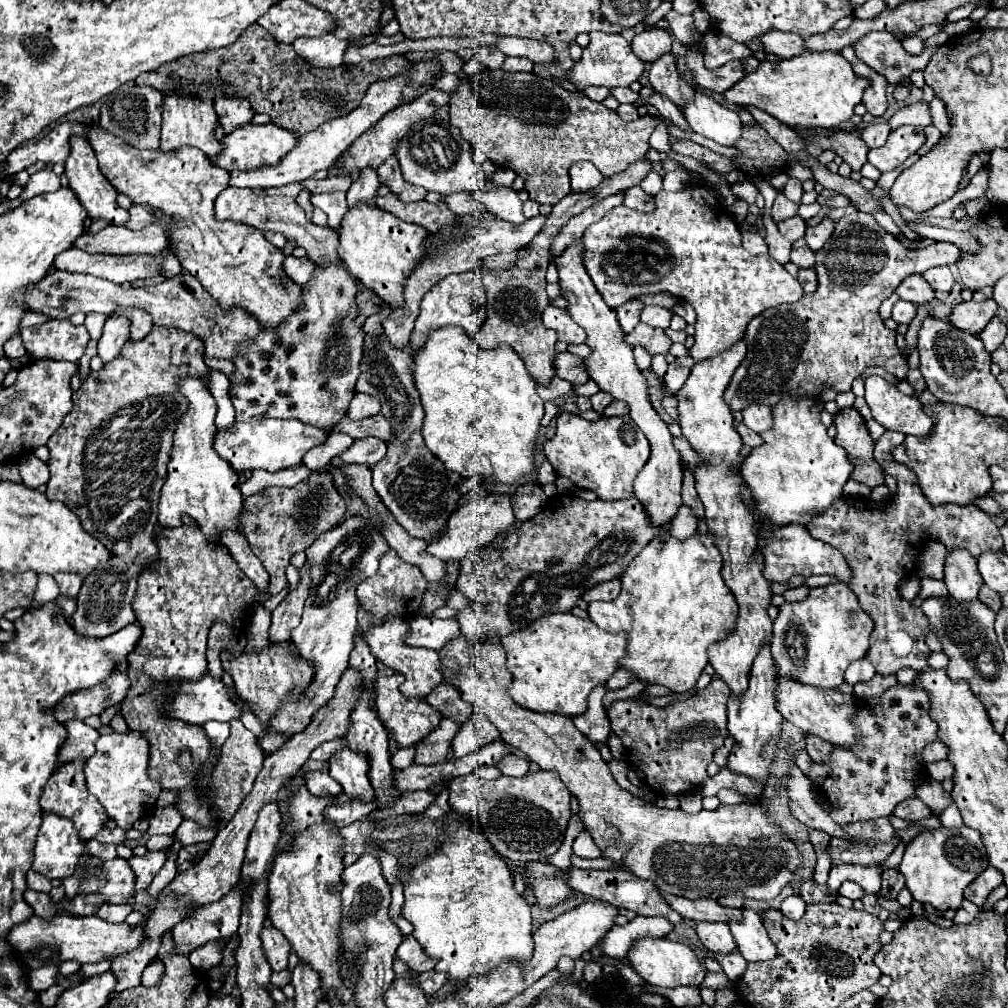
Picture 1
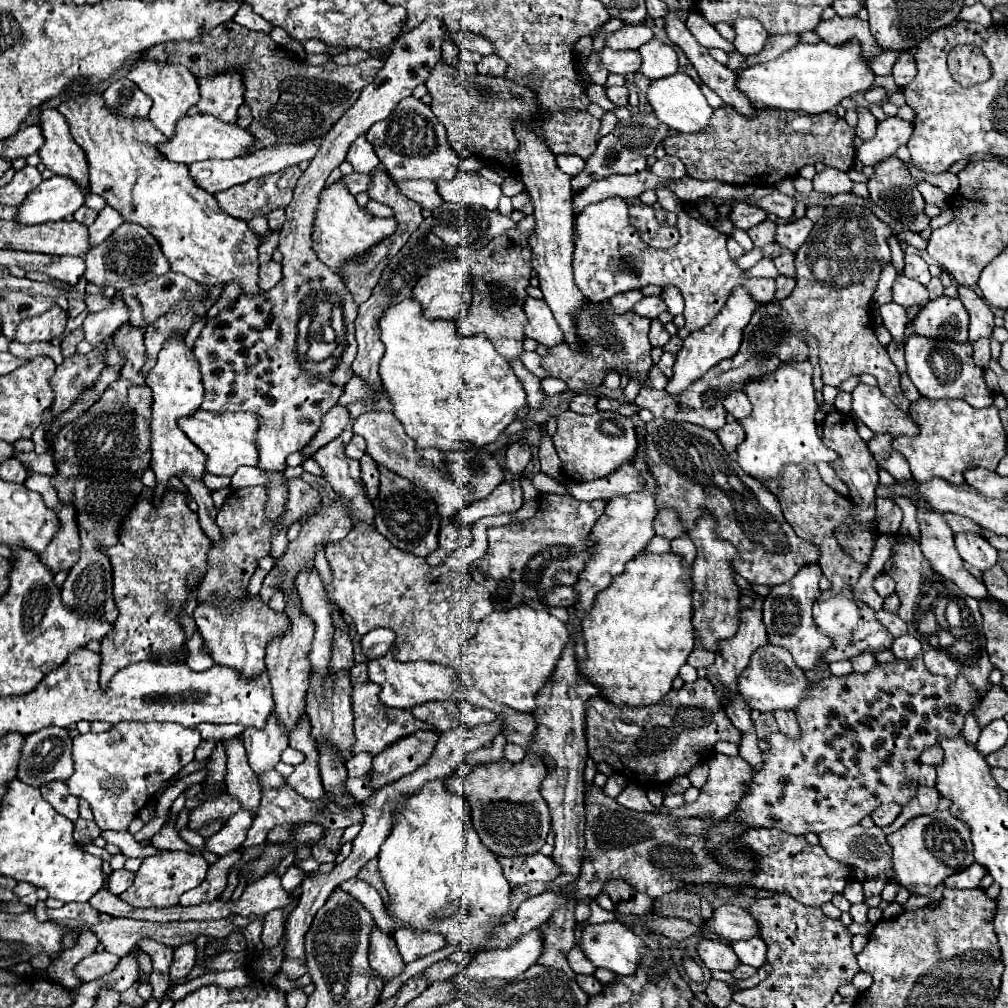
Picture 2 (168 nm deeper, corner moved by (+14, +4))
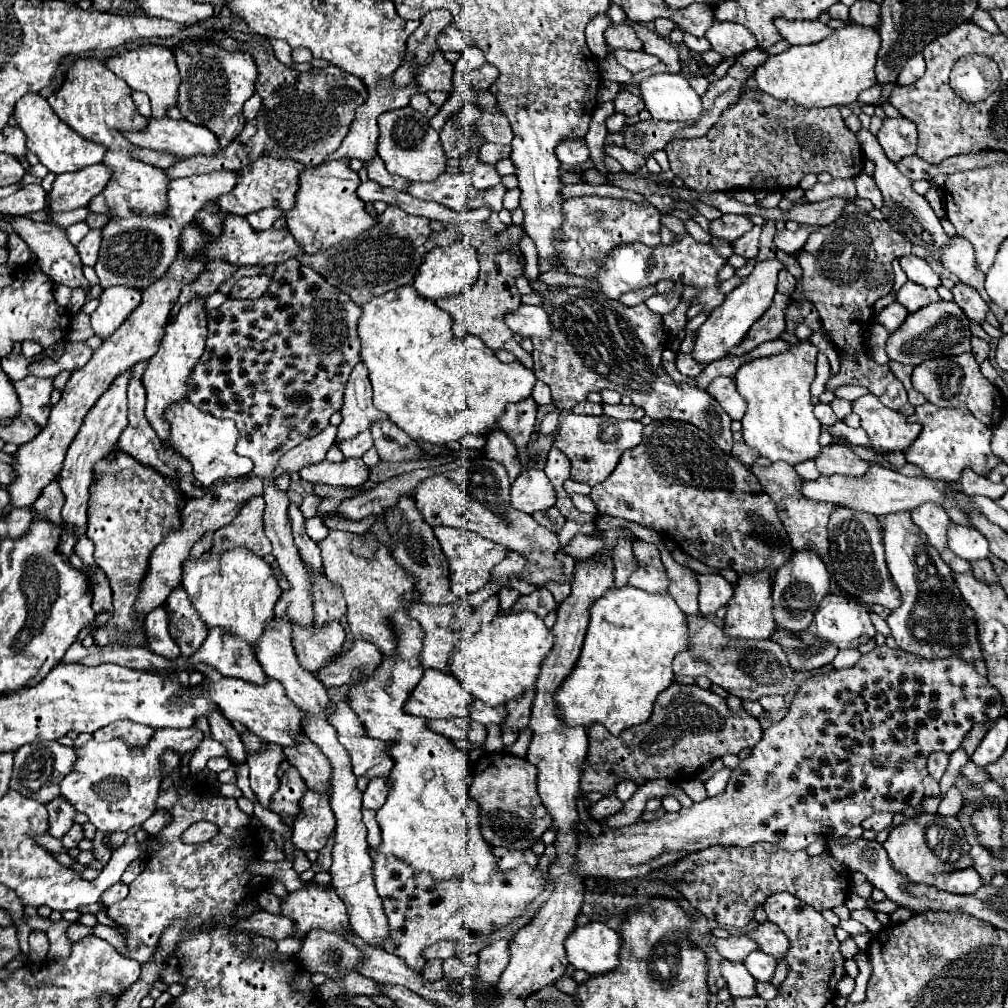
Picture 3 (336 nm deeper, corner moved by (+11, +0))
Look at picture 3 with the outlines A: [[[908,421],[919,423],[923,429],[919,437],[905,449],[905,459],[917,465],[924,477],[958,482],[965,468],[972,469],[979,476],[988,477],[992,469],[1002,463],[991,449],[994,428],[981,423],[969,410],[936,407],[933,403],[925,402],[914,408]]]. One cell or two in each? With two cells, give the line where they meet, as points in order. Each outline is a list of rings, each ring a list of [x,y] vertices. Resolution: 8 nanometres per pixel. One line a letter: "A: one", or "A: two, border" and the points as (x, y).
A: one

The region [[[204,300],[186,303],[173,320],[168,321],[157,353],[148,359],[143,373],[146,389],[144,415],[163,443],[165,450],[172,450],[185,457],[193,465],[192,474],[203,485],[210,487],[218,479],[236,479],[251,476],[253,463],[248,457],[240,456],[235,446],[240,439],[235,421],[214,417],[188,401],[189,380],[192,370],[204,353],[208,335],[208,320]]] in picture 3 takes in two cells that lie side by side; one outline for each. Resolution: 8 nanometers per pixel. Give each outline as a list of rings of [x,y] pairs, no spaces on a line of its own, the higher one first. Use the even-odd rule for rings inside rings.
[[[196,299],[186,303],[177,312],[173,320],[168,321],[163,339],[157,353],[148,359],[148,366],[143,373],[143,385],[146,389],[146,406],[144,415],[163,443],[165,450],[174,450],[170,445],[171,430],[165,419],[165,410],[174,403],[188,401],[189,380],[192,370],[199,363],[204,353],[208,335],[208,320],[204,300]]]
[[[190,401],[168,406],[164,416],[170,426],[170,445],[173,445],[173,451],[185,457],[185,460],[193,465],[192,474],[203,485],[202,487],[210,487],[218,479],[232,477],[237,480],[238,477],[251,476],[252,461],[235,451],[240,439],[235,421],[214,417],[212,413],[198,409]]]

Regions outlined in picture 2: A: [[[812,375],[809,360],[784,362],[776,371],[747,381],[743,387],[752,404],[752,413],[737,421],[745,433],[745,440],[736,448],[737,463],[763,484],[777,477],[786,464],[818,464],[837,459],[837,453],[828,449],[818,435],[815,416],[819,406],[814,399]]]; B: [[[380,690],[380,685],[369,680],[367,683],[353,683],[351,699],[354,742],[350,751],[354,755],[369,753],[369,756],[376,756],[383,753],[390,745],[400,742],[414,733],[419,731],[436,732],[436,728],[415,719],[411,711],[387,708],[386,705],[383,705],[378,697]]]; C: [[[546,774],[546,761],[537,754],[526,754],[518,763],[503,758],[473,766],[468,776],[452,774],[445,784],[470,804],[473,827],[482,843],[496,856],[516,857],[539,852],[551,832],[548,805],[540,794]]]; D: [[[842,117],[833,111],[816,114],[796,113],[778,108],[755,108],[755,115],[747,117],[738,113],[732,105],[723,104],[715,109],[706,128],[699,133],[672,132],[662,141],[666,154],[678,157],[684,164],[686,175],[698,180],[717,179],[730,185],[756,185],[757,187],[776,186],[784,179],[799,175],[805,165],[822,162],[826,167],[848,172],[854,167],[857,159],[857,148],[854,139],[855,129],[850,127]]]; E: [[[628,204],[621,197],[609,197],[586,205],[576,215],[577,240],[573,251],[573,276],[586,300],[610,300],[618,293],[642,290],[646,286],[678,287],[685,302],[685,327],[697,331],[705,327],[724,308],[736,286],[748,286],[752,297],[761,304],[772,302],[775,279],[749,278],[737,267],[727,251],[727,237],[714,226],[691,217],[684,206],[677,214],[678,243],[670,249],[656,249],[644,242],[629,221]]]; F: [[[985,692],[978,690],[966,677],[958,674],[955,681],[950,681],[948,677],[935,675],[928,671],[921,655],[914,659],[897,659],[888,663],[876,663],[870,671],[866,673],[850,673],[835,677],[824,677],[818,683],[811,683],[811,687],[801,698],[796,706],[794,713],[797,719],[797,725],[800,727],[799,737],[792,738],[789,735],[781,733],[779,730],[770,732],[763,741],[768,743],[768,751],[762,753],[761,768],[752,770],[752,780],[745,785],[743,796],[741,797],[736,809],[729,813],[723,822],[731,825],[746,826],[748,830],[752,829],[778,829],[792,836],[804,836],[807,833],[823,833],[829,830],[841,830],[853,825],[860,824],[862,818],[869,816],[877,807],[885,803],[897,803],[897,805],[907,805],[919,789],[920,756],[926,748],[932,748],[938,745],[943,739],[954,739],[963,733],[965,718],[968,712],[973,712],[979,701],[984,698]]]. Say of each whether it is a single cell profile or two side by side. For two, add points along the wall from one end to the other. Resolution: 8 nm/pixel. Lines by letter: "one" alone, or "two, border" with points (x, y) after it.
A: one
B: one
C: one
D: one
E: one
F: one

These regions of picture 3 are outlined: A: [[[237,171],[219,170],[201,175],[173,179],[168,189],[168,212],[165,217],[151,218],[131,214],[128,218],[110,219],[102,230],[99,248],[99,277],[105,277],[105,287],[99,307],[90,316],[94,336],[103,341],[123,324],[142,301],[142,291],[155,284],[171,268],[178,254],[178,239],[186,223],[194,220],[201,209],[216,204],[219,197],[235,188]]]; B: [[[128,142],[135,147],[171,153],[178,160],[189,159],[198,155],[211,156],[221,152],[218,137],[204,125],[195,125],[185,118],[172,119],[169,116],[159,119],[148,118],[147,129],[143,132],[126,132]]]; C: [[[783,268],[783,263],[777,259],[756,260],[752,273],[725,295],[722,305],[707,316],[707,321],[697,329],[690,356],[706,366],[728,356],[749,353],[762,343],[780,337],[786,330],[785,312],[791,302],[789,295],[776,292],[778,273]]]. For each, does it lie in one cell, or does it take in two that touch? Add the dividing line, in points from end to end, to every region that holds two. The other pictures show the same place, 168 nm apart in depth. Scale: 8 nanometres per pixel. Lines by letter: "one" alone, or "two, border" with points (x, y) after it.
A: two, border (108, 287), (123, 285), (137, 288), (141, 292)
B: one
C: two, border (775, 291), (771, 304), (750, 326), (743, 339), (728, 353), (729, 355)

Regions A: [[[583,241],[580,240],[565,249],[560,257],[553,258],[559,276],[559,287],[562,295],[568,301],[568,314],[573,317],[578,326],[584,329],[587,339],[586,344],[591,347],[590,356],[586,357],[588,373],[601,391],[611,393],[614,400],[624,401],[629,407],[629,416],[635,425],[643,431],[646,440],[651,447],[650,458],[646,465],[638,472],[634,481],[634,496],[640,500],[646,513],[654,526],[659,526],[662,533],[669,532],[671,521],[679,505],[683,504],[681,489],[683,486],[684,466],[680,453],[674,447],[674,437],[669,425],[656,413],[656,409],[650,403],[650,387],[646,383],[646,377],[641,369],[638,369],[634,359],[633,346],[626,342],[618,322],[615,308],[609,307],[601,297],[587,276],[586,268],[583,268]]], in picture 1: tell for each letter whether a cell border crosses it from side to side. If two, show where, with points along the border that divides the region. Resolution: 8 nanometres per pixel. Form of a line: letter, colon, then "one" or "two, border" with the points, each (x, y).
A: one

